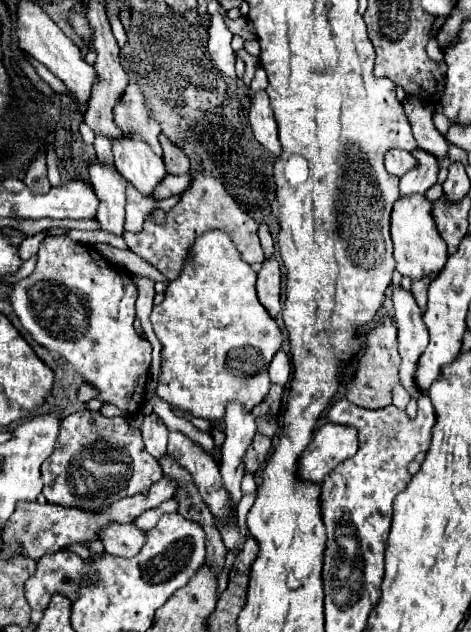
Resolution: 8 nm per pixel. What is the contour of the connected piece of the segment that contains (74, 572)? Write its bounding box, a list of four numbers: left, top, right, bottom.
[24,550,98,610]

